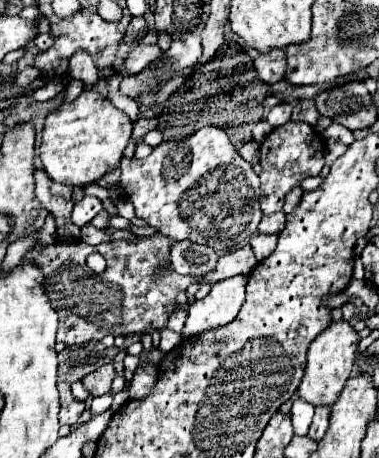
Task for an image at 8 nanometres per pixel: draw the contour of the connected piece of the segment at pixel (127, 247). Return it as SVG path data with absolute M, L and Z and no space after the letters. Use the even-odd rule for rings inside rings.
M157 232L147 238L111 240L99 246L87 246L83 242L71 242L71 244L55 242L45 248L35 248L31 252L31 258L39 262L39 266L43 266L43 272L47 274L45 290L59 314L57 342L71 346L71 344L101 340L105 334L119 336L119 334L143 334L149 328L161 330L169 320L167 306L175 300L179 292L185 292L191 284L201 284L201 282L215 284L237 274L247 276L257 266L257 258L251 246L247 244L235 252L221 256L217 260L215 270L211 270L205 276L195 278L195 276L167 274L157 282L155 268L167 260L169 246L171 246L169 238ZM91 252L99 252L107 260L107 270L103 274L93 274L87 268L85 256L89 256ZM115 324L119 330L115 330Z

